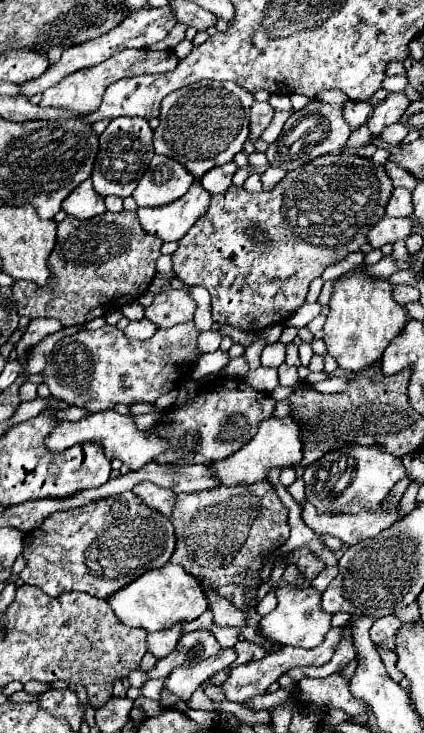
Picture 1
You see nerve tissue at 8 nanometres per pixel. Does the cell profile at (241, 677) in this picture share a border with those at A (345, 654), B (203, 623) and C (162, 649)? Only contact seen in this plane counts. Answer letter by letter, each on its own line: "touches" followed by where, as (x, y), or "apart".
A: touches (322, 664)
B: apart
C: apart

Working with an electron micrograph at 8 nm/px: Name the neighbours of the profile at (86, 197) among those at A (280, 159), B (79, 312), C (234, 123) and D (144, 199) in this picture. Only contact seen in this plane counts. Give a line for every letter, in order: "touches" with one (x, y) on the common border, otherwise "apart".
A: apart
B: touches (86, 218)
C: apart
D: apart

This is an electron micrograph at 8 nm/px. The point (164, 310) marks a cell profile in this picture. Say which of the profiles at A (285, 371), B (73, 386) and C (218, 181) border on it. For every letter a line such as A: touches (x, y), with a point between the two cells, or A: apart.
A: apart
B: touches (174, 324)
C: apart

